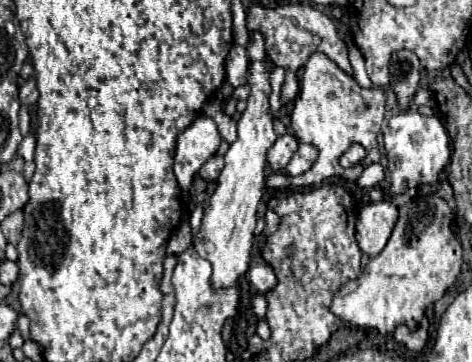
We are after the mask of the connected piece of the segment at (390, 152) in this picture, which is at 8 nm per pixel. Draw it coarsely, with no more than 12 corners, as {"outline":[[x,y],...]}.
{"outline":[[398,113],[384,129],[390,195],[434,183],[450,161],[438,117]]}

